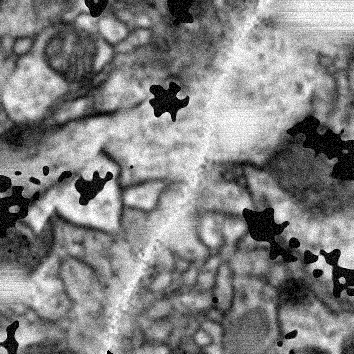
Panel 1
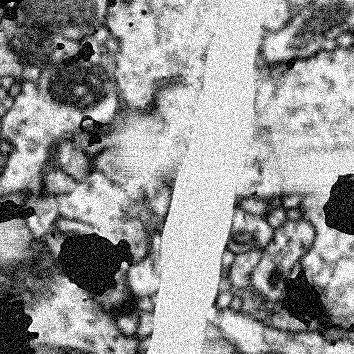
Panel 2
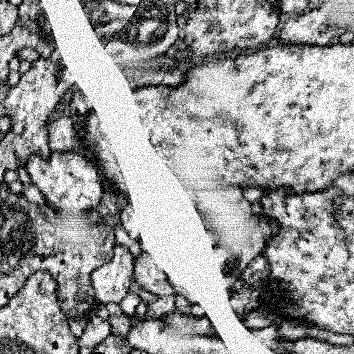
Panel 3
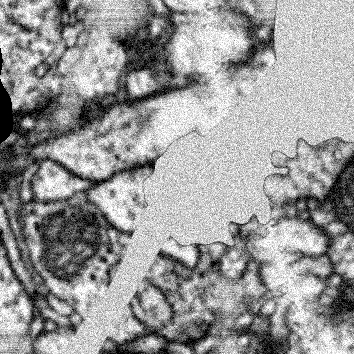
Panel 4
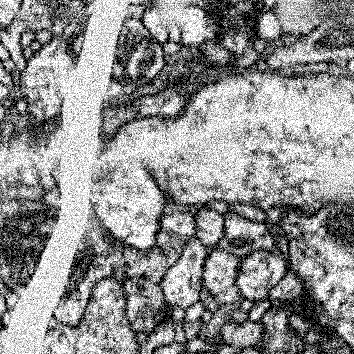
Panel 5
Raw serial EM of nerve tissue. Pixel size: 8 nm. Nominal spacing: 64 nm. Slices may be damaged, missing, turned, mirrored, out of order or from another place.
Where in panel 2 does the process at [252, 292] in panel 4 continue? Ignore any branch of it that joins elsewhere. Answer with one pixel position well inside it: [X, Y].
[240, 271]

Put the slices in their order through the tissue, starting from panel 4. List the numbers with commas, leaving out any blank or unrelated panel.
4, 1, 5, 3, 2

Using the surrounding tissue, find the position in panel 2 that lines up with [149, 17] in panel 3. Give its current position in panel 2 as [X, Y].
[85, 79]

